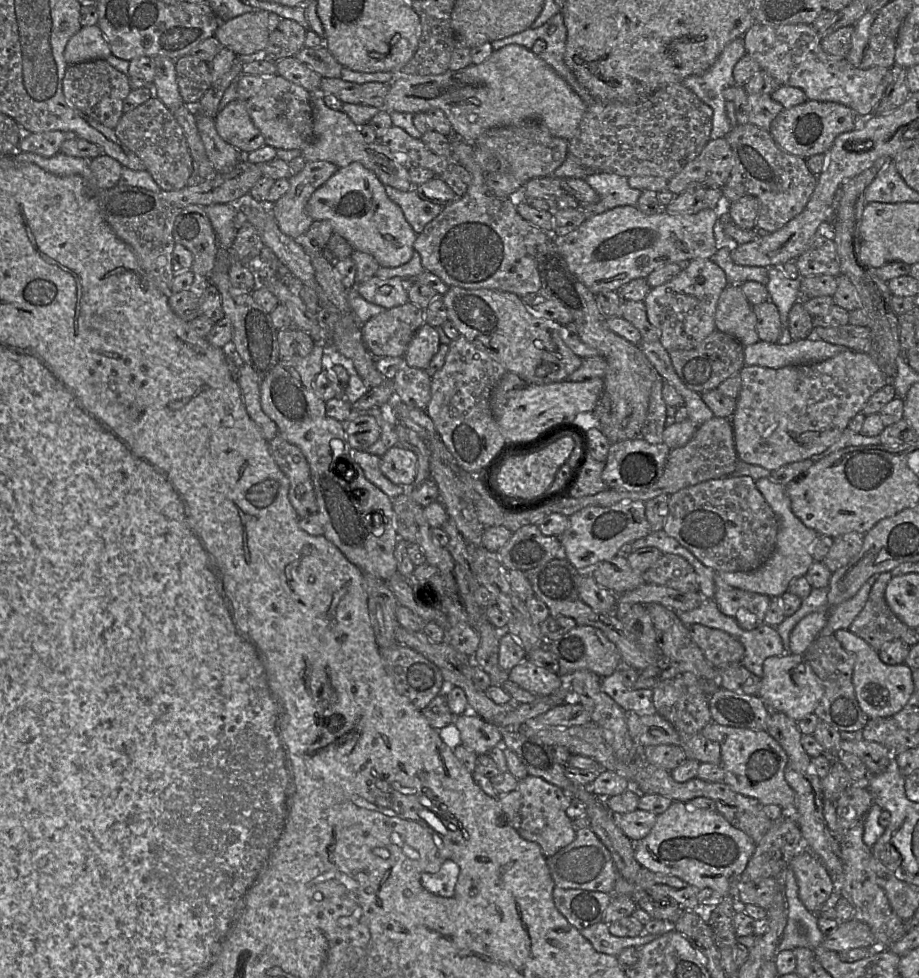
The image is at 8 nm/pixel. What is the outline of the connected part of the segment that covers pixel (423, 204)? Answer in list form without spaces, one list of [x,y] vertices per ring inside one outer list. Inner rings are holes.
[[[389,185],[384,186],[388,197],[400,206],[405,219],[417,234],[444,209],[442,205],[421,199],[415,187],[409,191],[400,191]]]

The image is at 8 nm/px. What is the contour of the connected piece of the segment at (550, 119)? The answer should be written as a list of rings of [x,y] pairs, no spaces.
[[[511,44],[494,51],[483,63],[458,71],[447,70],[440,75],[395,73],[382,109],[413,114],[441,109],[456,136],[475,142],[489,129],[528,120],[541,122],[553,136],[569,141],[587,107],[571,86],[532,50]]]

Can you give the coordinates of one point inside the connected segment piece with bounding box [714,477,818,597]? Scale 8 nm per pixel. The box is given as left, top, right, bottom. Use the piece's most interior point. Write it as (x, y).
(791, 558)

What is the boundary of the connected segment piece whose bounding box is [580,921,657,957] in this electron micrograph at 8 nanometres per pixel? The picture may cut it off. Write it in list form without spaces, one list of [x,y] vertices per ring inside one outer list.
[[[600,921],[582,929],[580,933],[592,944],[597,952],[616,957],[625,948],[640,948],[657,937],[654,934],[642,934],[636,937],[617,937],[610,933],[608,927],[609,924]]]

